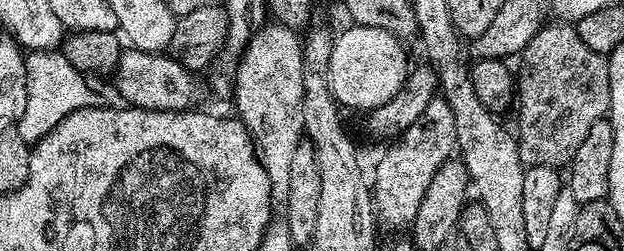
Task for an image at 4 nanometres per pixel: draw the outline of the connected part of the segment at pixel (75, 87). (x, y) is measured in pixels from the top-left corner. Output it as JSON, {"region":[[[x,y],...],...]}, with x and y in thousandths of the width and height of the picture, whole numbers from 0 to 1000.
{"region":[[[91,199],[58,203],[40,223],[43,275],[43,414],[38,458],[26,494],[26,530],[50,578],[69,554],[109,450],[122,450],[122,434],[152,422],[159,406],[157,378],[143,347],[139,303],[123,283]]]}

